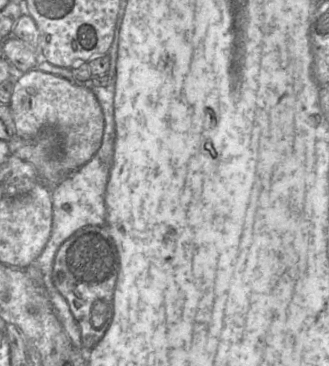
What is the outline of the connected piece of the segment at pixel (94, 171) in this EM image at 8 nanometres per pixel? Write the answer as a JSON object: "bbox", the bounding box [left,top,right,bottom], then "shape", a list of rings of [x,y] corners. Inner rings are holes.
{"bbox":[36,78,116,348],"shape":[[[109,78],[104,86],[90,85],[104,114],[104,134],[101,146],[97,152],[79,169],[64,178],[58,184],[51,186],[52,199],[52,228],[50,237],[36,260],[36,265],[40,269],[48,299],[53,307],[55,315],[63,326],[72,344],[77,348],[82,348],[80,329],[70,311],[67,301],[55,288],[52,281],[52,270],[55,255],[61,244],[70,238],[77,230],[88,225],[103,225],[106,221],[106,205],[104,195],[109,178],[109,172],[114,157],[114,147],[116,139],[116,128],[114,118],[114,96],[115,78]]]}

